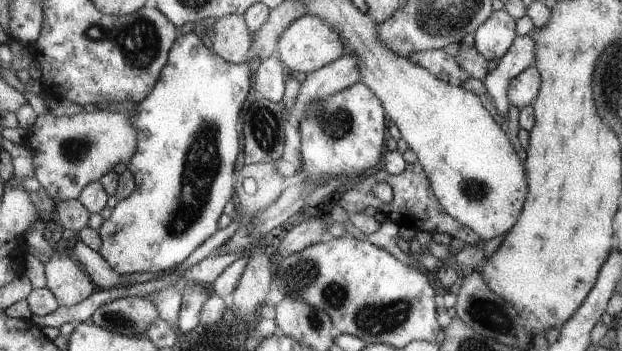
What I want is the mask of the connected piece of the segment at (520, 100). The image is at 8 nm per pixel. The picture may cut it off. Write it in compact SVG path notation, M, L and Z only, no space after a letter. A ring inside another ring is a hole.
M534 65L514 77L512 83L509 84L508 91L512 105L518 108L533 105L540 93L540 85L542 83L543 78L540 76L540 70Z

